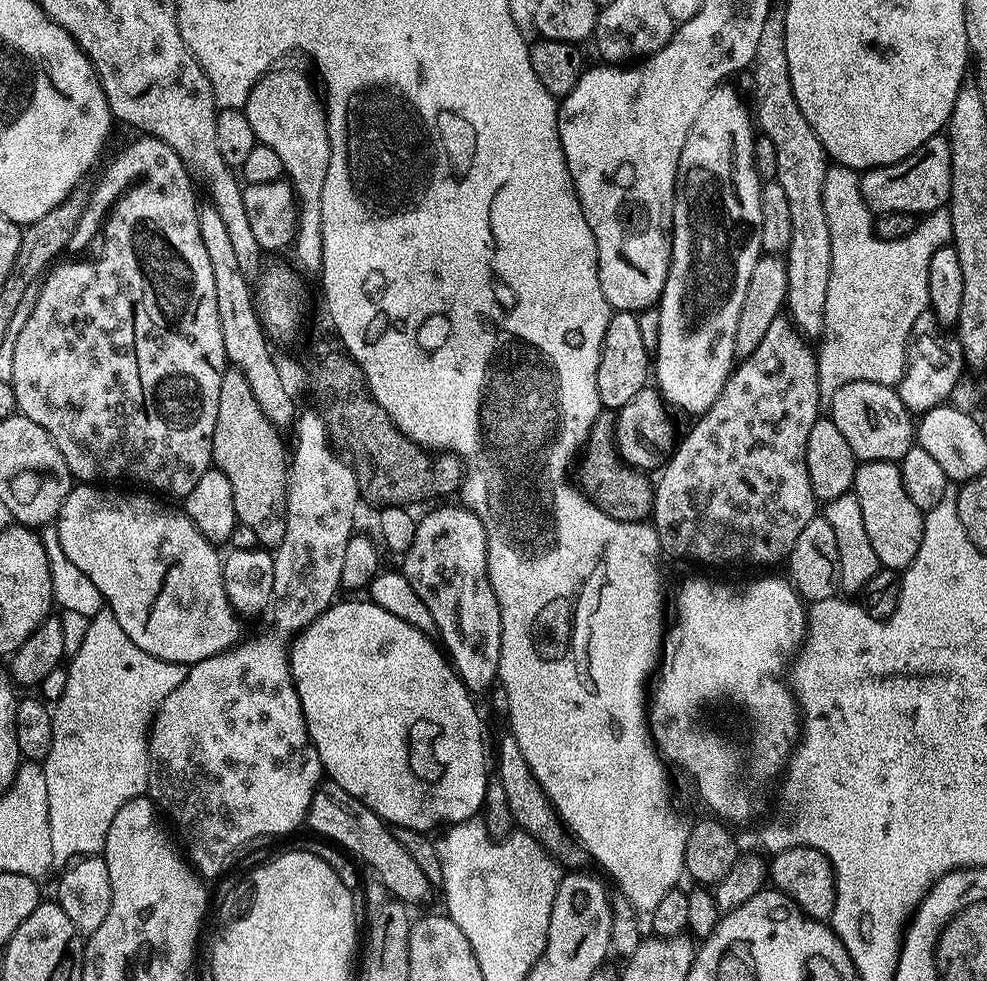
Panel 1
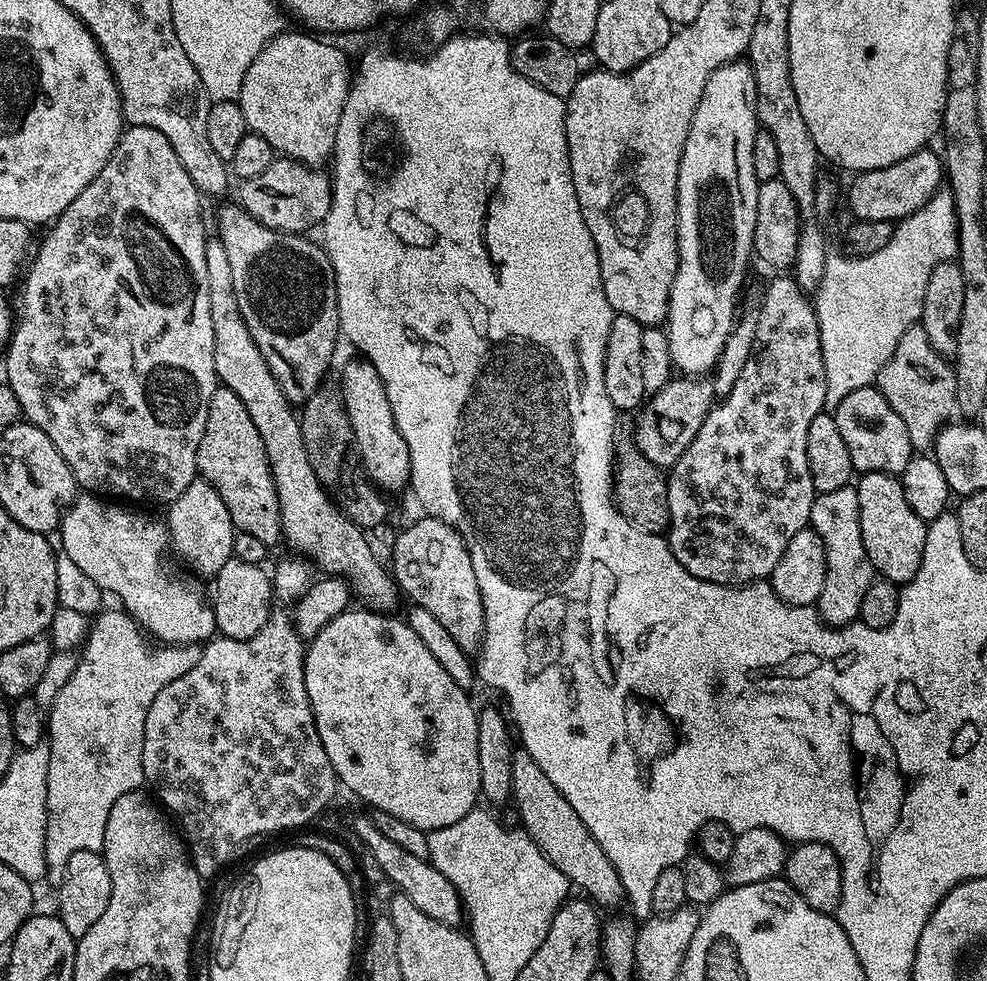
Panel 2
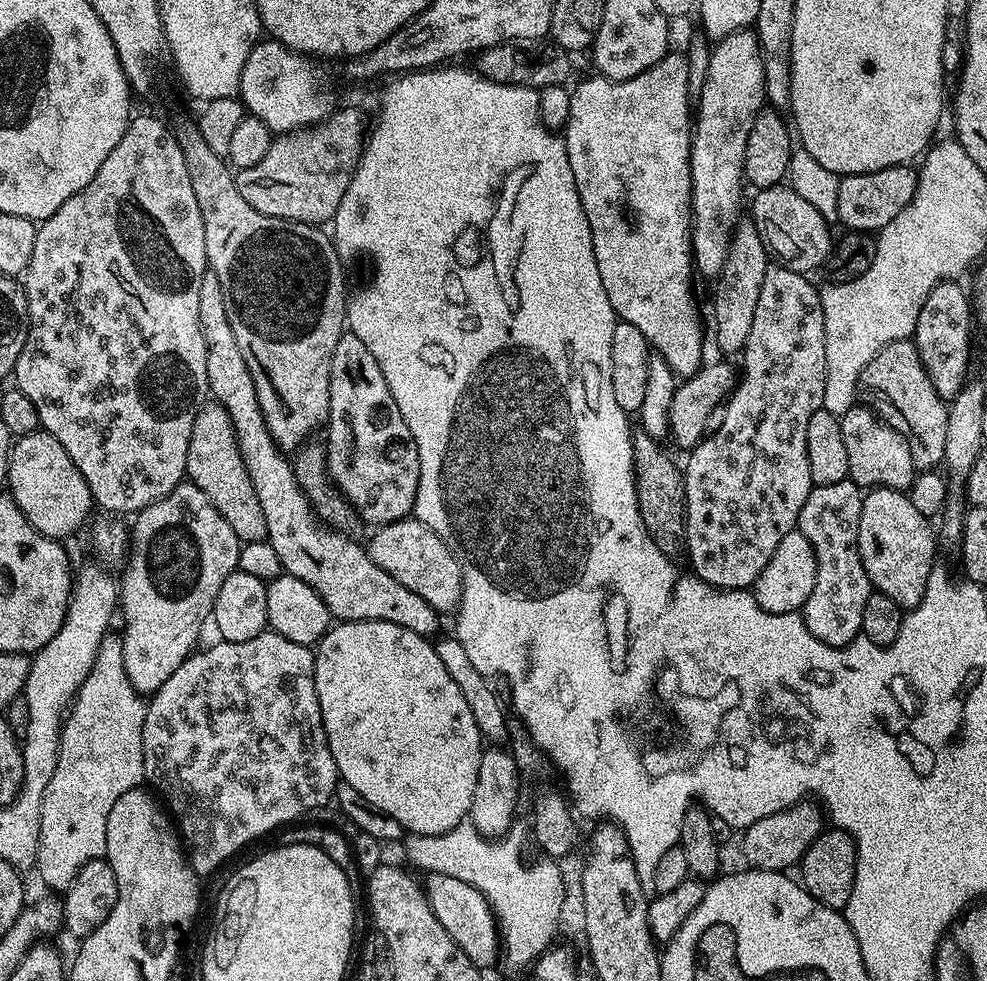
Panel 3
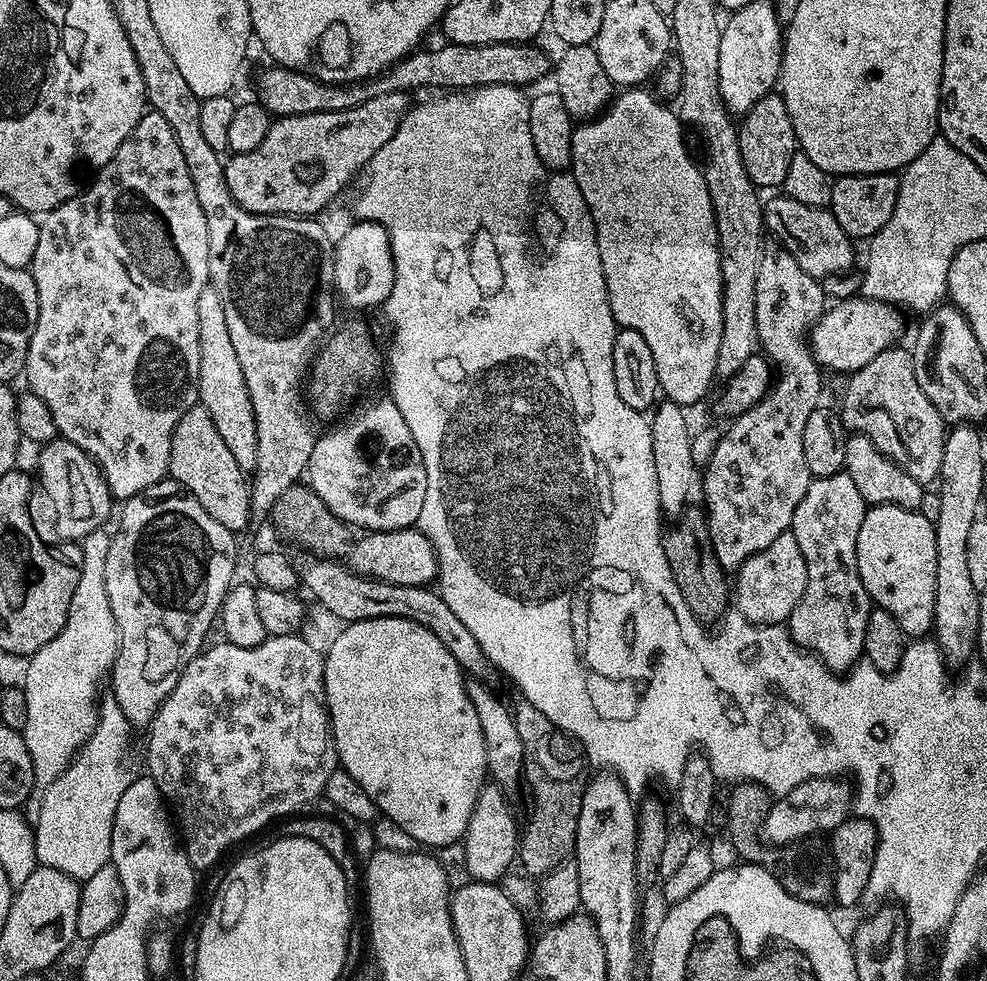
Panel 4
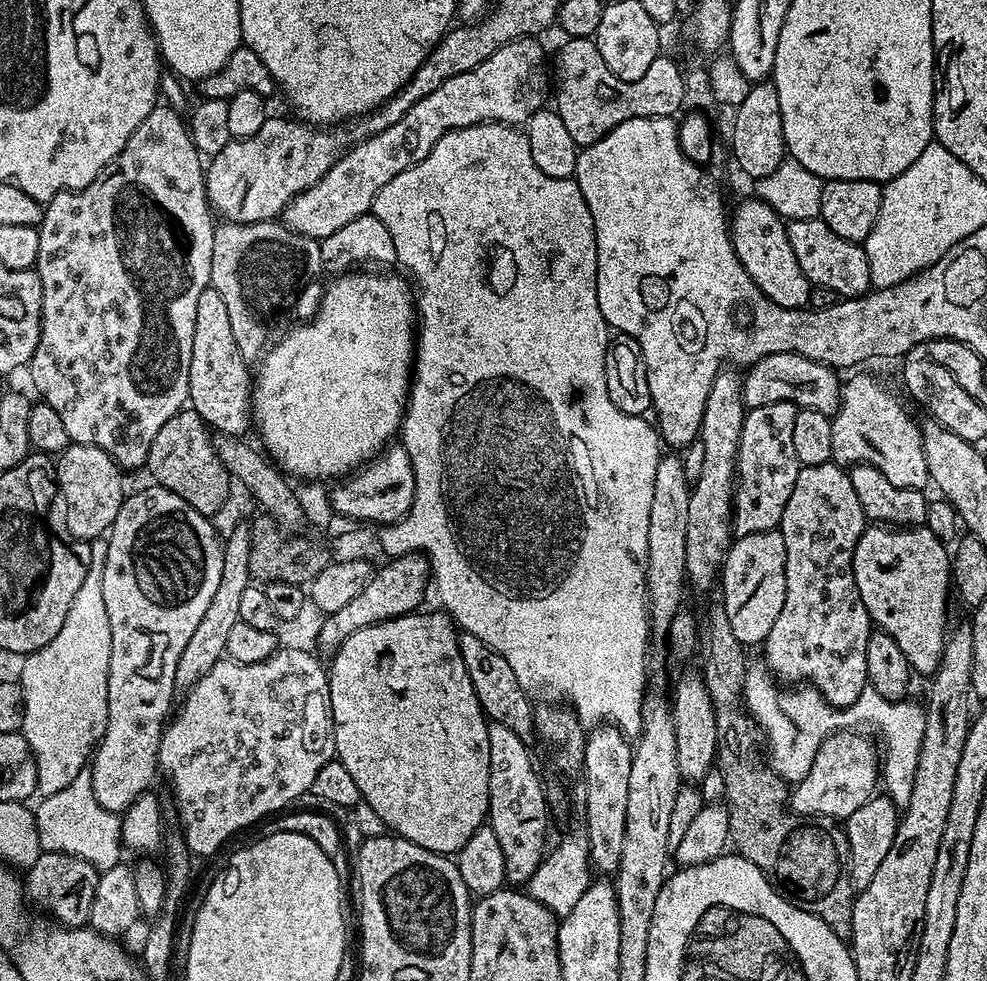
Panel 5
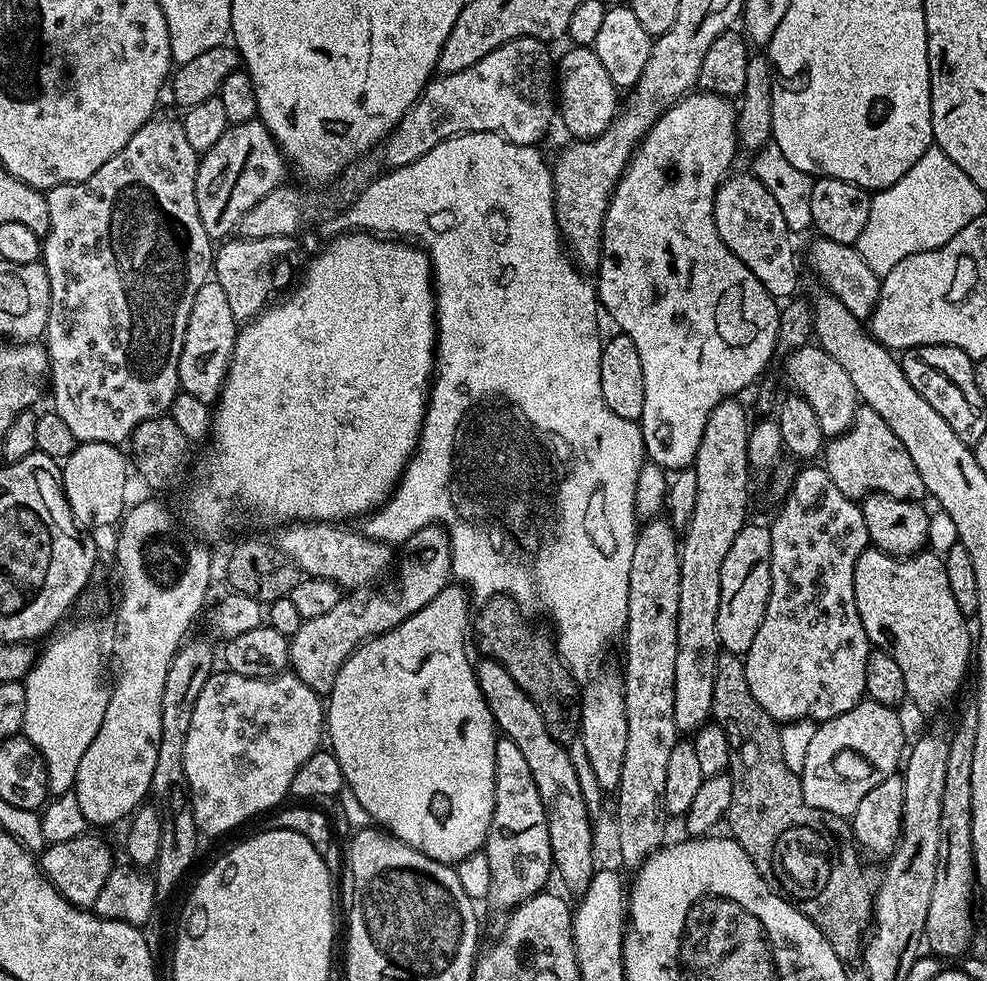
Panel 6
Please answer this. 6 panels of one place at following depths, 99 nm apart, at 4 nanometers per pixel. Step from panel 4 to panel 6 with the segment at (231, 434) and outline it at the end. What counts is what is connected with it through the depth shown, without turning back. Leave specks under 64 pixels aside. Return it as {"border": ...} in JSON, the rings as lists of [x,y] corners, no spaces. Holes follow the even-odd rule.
{"border":[[[209,278],[205,284],[198,286],[198,294],[194,294],[194,306],[190,306],[190,318],[182,338],[182,354],[178,358],[178,378],[186,394],[194,394],[194,398],[207,405],[219,397],[236,345],[237,331],[238,322],[230,310],[226,293],[215,278]]]}

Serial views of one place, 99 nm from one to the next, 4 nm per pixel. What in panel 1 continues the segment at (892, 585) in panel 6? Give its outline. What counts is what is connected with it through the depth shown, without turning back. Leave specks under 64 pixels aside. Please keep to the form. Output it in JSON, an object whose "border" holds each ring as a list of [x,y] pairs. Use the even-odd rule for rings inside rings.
{"border":[[[865,460],[857,463],[852,491],[862,506],[862,523],[870,534],[870,546],[878,554],[881,568],[903,570],[914,562],[924,537],[924,512],[906,494],[899,463],[890,460]]]}

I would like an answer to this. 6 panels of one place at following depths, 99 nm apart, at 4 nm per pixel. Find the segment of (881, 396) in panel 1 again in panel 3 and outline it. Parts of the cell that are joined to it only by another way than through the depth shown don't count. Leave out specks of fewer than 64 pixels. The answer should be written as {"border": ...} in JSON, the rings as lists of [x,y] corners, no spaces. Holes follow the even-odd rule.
{"border":[[[854,406],[850,410],[846,410],[846,414],[840,417],[840,425],[842,426],[842,442],[846,446],[849,480],[854,481],[861,490],[893,488],[899,492],[909,491],[916,480],[918,469],[916,463],[910,458],[910,446],[906,446],[906,438],[902,438],[902,434],[898,434],[898,430],[894,430],[867,406]]]}

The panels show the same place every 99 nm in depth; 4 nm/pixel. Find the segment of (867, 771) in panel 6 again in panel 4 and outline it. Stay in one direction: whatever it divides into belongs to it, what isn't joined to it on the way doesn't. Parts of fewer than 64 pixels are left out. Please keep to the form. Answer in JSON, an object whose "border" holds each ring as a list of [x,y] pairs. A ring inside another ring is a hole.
{"border":[[[825,778],[822,780],[807,780],[790,794],[779,797],[769,807],[764,818],[762,836],[769,845],[788,846],[793,842],[804,842],[807,836],[816,836],[819,832],[831,833],[843,820],[849,819],[854,808],[854,788],[847,779]]]}

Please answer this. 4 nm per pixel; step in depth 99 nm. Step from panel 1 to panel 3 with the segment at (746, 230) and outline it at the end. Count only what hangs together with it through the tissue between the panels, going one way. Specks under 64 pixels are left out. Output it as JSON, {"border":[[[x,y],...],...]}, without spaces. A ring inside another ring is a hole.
{"border":[[[741,30],[723,36],[715,41],[711,49],[710,66],[706,70],[706,82],[698,94],[700,105],[694,108],[694,131],[692,134],[692,153],[690,170],[692,171],[692,258],[694,268],[709,278],[720,275],[730,250],[732,231],[742,219],[740,199],[744,196],[744,159],[746,158],[746,138],[750,138],[750,126],[754,118],[765,107],[764,71],[762,70],[762,50],[755,31]]]}

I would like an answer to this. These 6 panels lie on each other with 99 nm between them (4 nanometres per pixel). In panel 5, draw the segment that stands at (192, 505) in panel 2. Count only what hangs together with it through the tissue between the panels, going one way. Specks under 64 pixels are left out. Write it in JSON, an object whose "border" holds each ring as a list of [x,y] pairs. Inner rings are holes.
{"border":[[[159,486],[144,488],[141,492],[125,495],[122,506],[114,518],[112,527],[107,533],[108,549],[106,550],[106,562],[102,570],[102,598],[106,601],[106,615],[110,618],[110,670],[108,671],[108,725],[104,731],[104,737],[96,745],[95,753],[90,761],[90,775],[92,777],[92,789],[94,798],[98,798],[98,806],[106,806],[106,810],[122,814],[133,802],[153,787],[152,779],[158,776],[160,762],[160,739],[169,719],[168,707],[172,704],[172,695],[178,692],[174,682],[174,670],[178,670],[178,658],[182,658],[182,650],[186,650],[186,642],[194,635],[198,622],[202,622],[202,614],[206,614],[210,607],[210,598],[214,598],[218,590],[218,581],[222,578],[222,558],[224,546],[222,536],[216,533],[213,521],[203,516],[190,502],[178,498],[170,490]]]}

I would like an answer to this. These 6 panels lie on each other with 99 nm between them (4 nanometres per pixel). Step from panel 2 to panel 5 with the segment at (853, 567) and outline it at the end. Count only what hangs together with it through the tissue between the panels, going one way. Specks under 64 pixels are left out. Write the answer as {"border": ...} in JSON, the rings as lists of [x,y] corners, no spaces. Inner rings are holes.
{"border":[[[829,462],[809,468],[801,467],[794,490],[790,490],[790,502],[786,502],[786,510],[782,510],[778,529],[786,542],[786,602],[782,602],[778,619],[764,639],[763,663],[777,681],[789,680],[792,686],[805,684],[818,689],[824,701],[833,708],[849,708],[858,702],[864,689],[869,687],[866,642],[874,625],[868,618],[866,606],[862,606],[852,569],[854,550],[865,527],[862,502],[858,502],[858,494],[854,494],[851,475],[841,465]]]}

